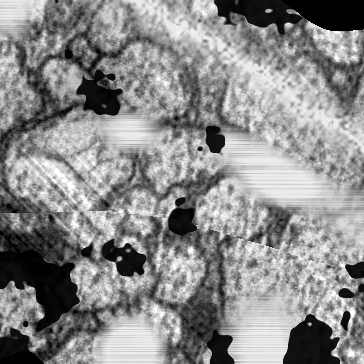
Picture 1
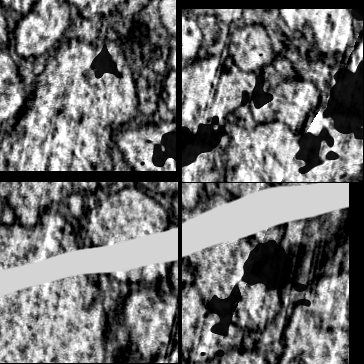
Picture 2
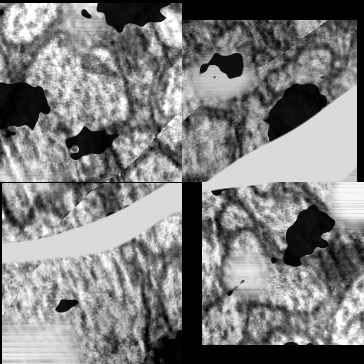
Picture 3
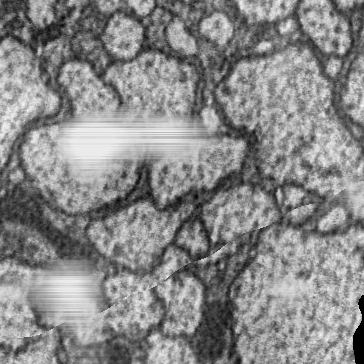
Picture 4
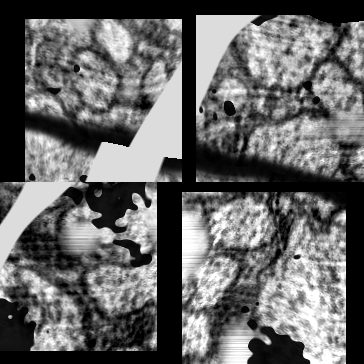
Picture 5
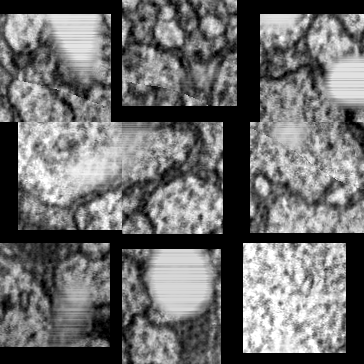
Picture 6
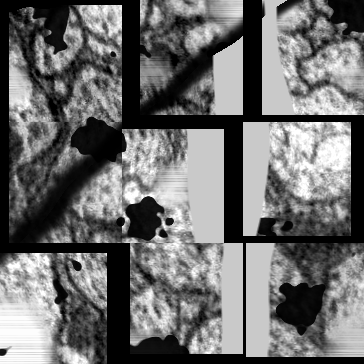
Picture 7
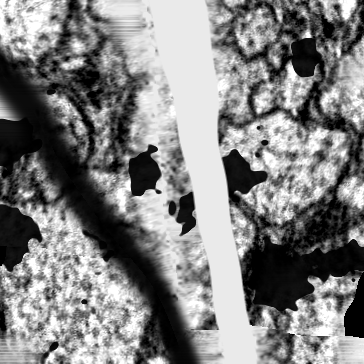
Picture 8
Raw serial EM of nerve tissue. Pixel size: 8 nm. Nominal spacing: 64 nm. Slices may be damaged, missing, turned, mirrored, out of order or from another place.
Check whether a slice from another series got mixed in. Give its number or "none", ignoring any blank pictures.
none

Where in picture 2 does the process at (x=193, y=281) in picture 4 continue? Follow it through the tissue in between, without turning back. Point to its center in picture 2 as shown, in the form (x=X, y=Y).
(x=149, y=316)

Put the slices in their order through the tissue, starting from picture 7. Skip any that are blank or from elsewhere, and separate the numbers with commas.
7, 1, 3, 2, 8, 6, 5, 4

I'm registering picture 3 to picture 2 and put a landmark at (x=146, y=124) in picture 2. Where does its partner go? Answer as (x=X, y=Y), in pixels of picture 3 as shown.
(x=140, y=130)

